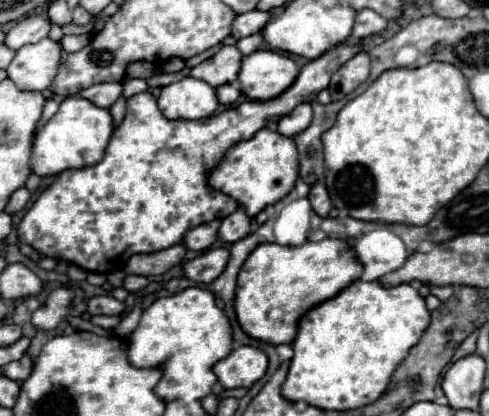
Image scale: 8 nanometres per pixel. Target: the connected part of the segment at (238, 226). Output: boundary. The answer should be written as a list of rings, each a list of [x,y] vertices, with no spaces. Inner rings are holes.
[[[237,208],[233,214],[229,214],[227,218],[221,220],[221,226],[219,226],[219,240],[221,242],[227,242],[227,244],[233,244],[233,242],[239,242],[241,238],[245,238],[249,234],[249,218],[245,216],[245,212],[241,208]]]

